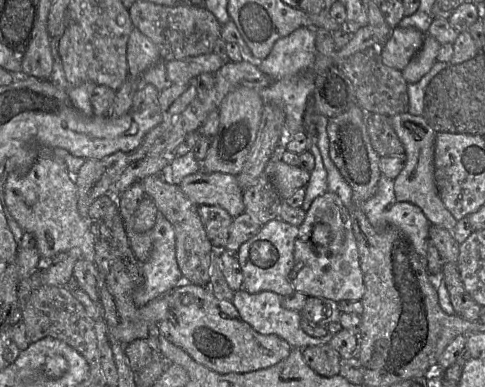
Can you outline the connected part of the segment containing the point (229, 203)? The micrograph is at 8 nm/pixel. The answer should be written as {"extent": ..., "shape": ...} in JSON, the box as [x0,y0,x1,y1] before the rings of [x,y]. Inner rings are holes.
{"extent":[178,170,243,215],"shape":[[[198,170],[184,176],[178,185],[186,197],[194,204],[207,204],[221,208],[227,215],[232,215],[242,210],[243,190],[237,184],[236,176],[220,172],[206,172]]]}

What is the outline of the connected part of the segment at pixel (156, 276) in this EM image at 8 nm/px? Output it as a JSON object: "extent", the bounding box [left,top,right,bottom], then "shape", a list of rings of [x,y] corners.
{"extent":[133,211,183,307],"shape":[[[159,211],[156,214],[153,228],[149,230],[149,236],[152,240],[152,251],[149,258],[141,263],[142,282],[133,293],[133,301],[138,307],[169,292],[183,280],[176,262],[174,228]]]}

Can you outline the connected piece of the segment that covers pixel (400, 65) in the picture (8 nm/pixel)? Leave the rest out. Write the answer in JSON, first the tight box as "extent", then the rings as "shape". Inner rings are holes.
{"extent":[378,28,425,71],"shape":[[[393,28],[378,48],[382,62],[402,71],[421,49],[425,34],[415,28]]]}

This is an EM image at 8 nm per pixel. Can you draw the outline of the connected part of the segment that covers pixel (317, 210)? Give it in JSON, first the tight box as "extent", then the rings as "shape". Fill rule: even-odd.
{"extent":[287,189,360,299],"shape":[[[328,189],[314,197],[305,211],[292,243],[287,281],[291,289],[306,295],[360,299],[360,271],[349,213],[339,196]],[[317,223],[329,226],[327,245],[318,245],[311,240],[313,227]]]}

